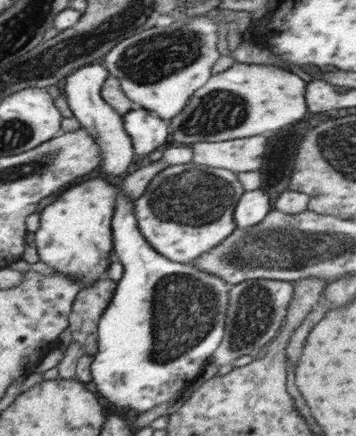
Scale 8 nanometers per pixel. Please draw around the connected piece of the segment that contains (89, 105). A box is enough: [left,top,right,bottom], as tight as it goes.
[65,61,135,179]

